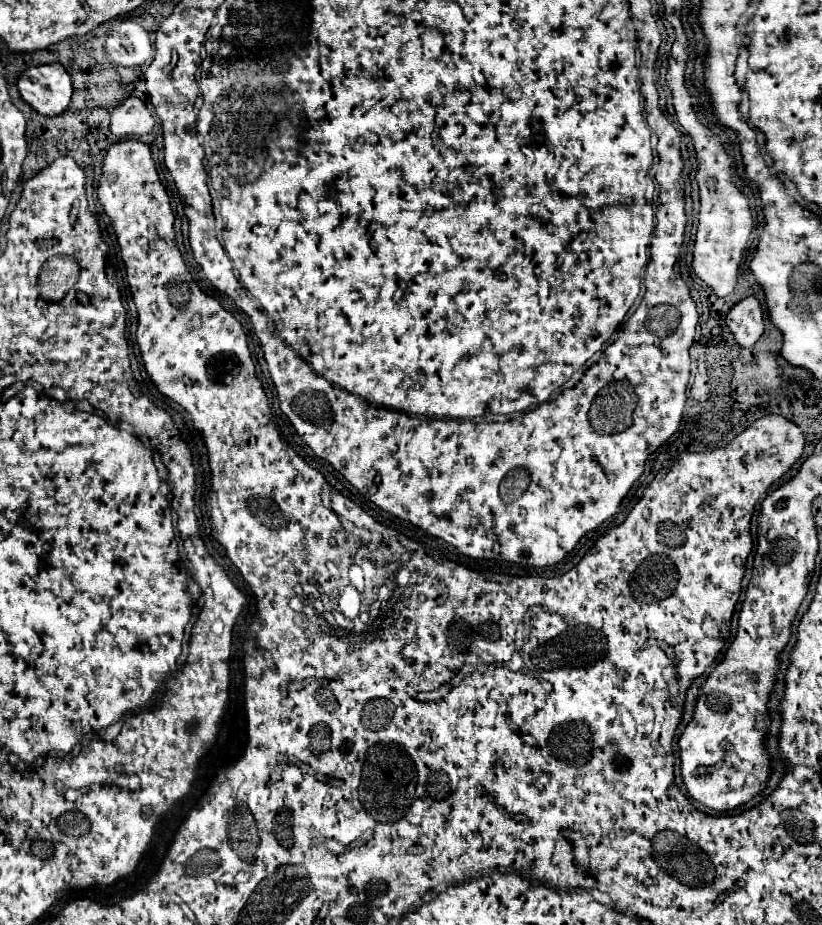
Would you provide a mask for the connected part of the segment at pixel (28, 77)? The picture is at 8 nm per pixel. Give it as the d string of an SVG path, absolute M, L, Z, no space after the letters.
M61 63L31 67L23 71L17 87L23 101L47 117L65 113L73 97L71 77Z

